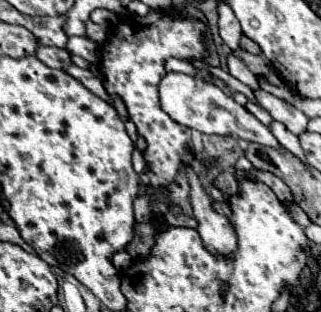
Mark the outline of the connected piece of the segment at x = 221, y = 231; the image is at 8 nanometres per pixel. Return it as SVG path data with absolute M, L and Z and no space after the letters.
M181 164L181 170L187 174L191 184L191 204L193 204L193 216L197 218L199 234L205 244L205 248L213 254L227 254L231 256L237 246L237 236L233 232L233 226L229 224L227 216L217 214L211 208L211 198L199 184L195 172L189 170L187 164Z

